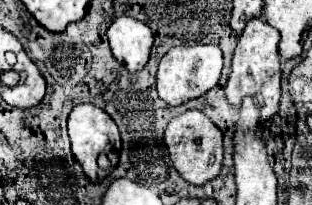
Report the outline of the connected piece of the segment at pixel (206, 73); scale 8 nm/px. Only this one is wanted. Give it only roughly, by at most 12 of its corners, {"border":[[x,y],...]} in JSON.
{"border":[[218,45],[170,49],[158,65],[158,95],[182,105],[218,85]]}

